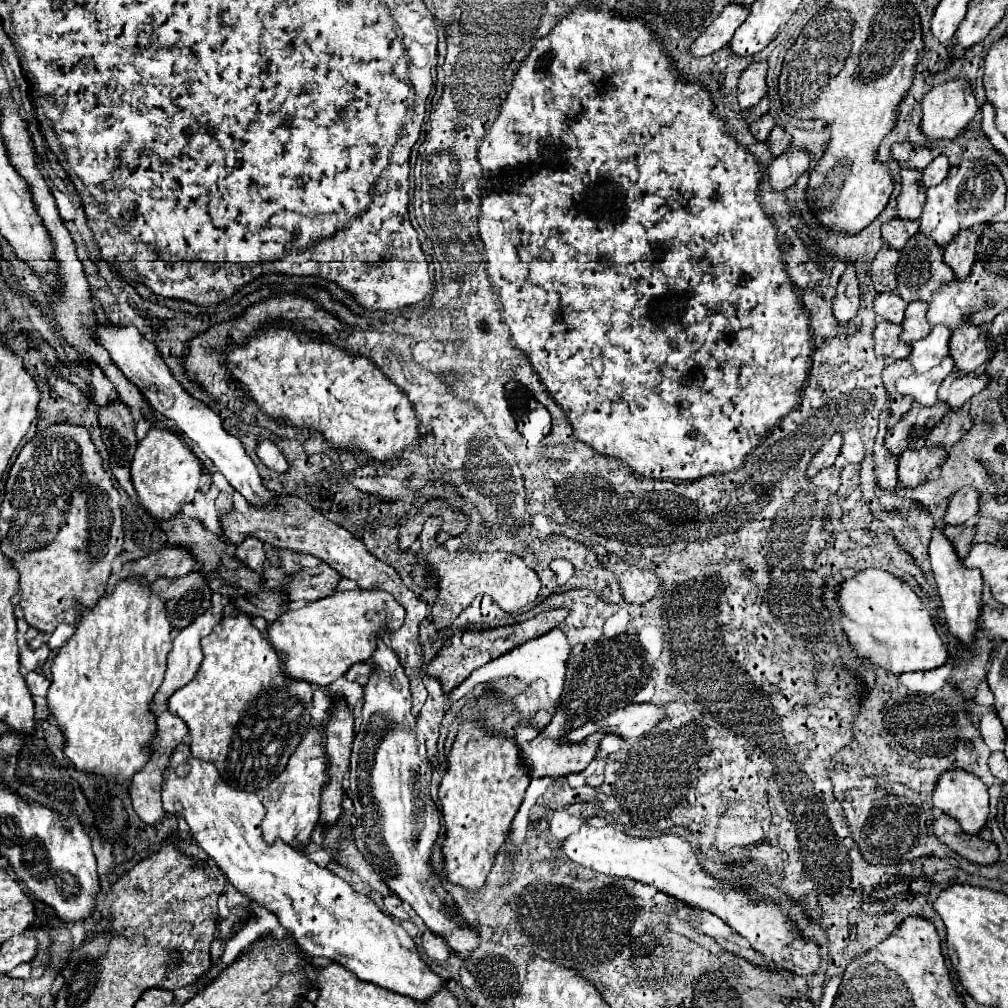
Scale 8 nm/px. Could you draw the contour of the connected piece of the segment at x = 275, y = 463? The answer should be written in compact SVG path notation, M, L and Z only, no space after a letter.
M264 438L258 440L258 456L260 456L260 460L262 460L268 468L272 468L272 470L276 470L276 472L284 472L284 470L288 468L288 462L286 462L284 454L282 454L282 452L278 450L278 446L276 446L274 442L270 442L270 440L264 440Z

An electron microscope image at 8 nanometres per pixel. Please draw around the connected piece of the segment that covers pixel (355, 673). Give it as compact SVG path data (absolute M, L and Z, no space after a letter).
M358 662L358 664L352 664L350 670L346 672L346 680L352 680L352 682L358 682L358 684L366 684L368 682L368 676L370 676L370 670L372 666L368 666L366 662Z

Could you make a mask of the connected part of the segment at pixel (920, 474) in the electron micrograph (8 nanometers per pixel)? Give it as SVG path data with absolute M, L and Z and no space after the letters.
M920 448L906 450L898 458L898 478L904 488L916 488L926 482L926 476L946 462L946 450L942 448Z

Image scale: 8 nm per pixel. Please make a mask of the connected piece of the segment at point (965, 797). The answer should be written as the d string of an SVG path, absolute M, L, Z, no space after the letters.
M950 768L936 782L932 802L944 814L956 818L964 832L978 834L988 818L986 784L962 768Z

